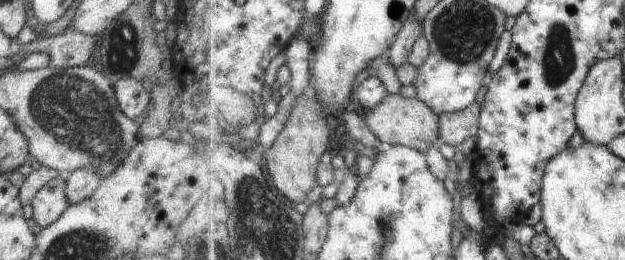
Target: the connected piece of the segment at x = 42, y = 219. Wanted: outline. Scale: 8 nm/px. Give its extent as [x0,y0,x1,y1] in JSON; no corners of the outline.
[32,176,69,228]

